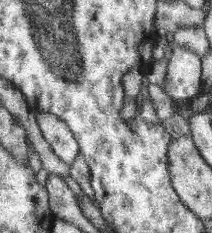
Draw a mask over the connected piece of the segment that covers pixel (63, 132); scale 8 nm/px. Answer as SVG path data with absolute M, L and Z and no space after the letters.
M37 113L45 139L52 145L54 152L69 165L75 163L75 157L81 152L80 143L68 125L58 115Z

